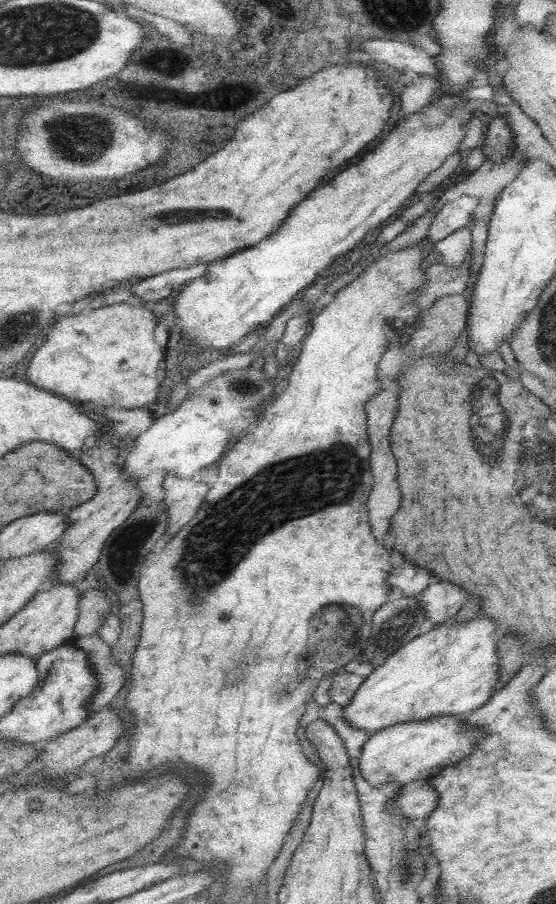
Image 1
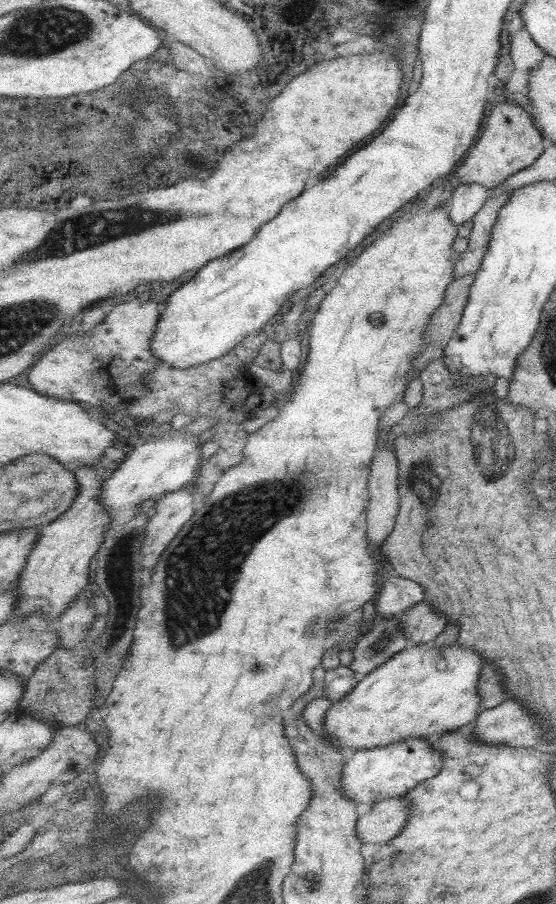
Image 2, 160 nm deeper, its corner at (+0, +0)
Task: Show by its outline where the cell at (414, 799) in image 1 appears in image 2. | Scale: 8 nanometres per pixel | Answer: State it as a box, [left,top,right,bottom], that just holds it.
[359,796,410,844]

